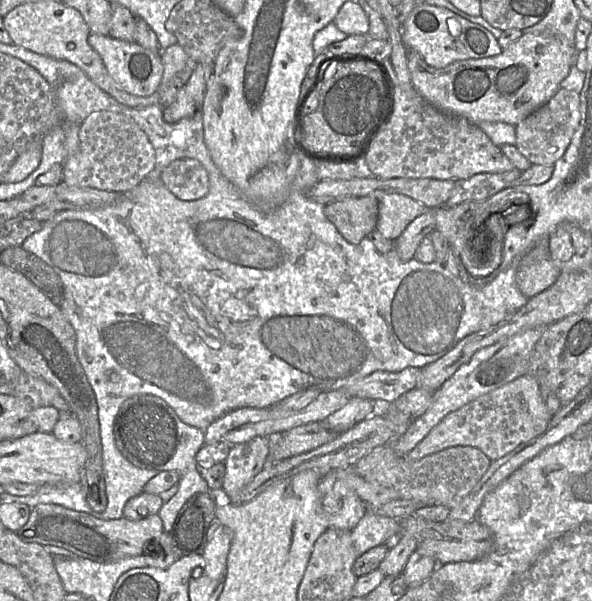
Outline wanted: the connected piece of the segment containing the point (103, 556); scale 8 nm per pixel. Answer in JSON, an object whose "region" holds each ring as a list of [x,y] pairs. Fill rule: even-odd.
{"region":[[[39,504],[31,509],[27,523],[16,534],[26,542],[61,547],[78,557],[108,563],[149,552],[150,542],[157,538],[163,529],[159,515],[136,521],[125,517],[104,520],[57,504]]]}

